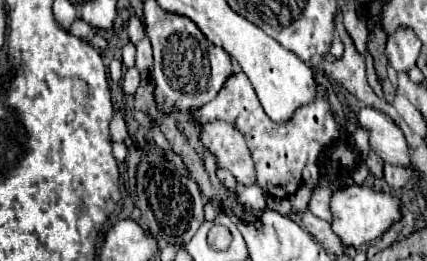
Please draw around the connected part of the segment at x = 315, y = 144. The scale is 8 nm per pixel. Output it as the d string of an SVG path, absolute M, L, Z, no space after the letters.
M242 71L232 73L226 79L220 93L216 95L216 99L212 99L204 107L196 109L196 113L192 113L192 121L200 127L216 119L234 125L244 135L246 145L254 159L254 167L256 167L256 185L276 199L292 197L296 189L302 185L304 165L316 163L322 147L340 137L340 129L332 113L328 91L320 81L316 81L316 99L312 103L298 107L288 121L276 123L260 107L260 101L248 77L244 77Z

